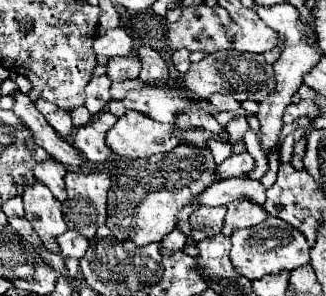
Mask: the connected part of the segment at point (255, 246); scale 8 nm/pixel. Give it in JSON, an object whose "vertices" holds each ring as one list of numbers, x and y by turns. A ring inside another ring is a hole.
{"vertices":[[269,216,257,226,235,230,235,234,231,236,231,262,237,274,249,280,259,280,267,274,295,270,309,264,309,244,305,242,303,234,297,234,297,230,293,230,293,226]]}

